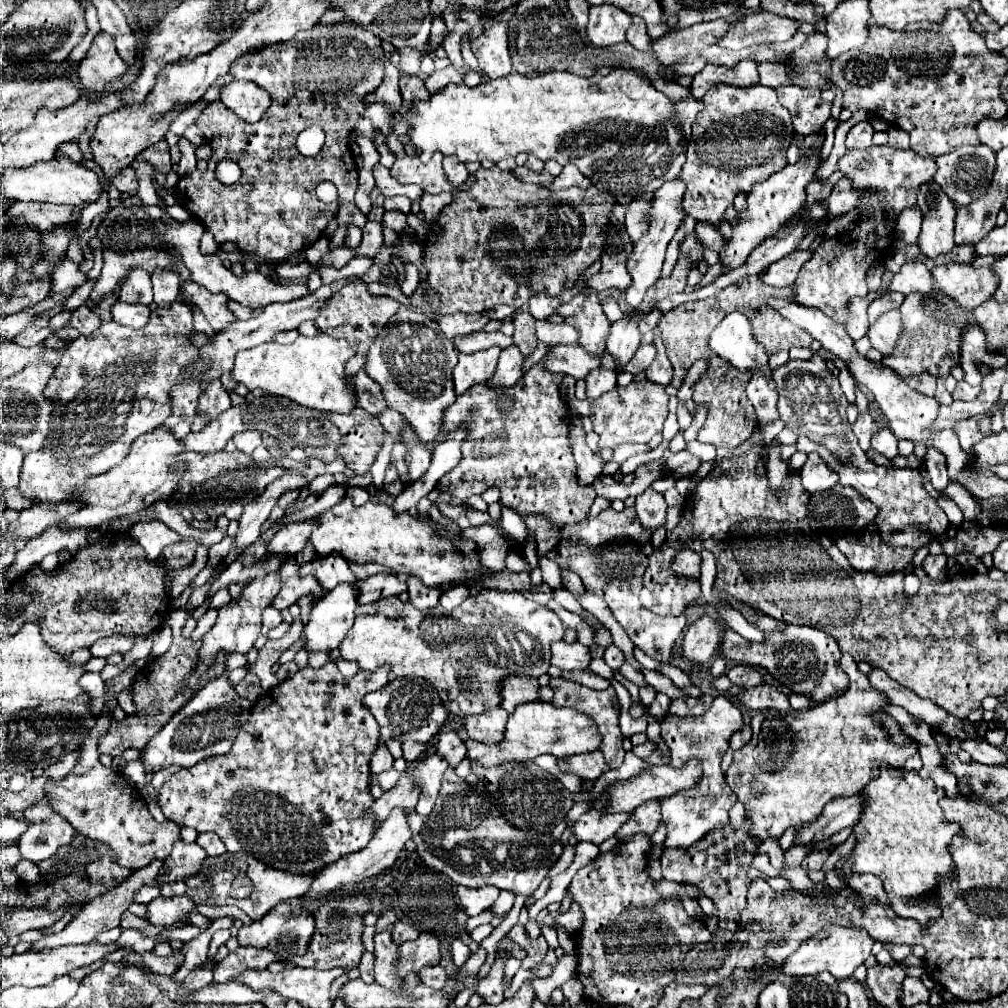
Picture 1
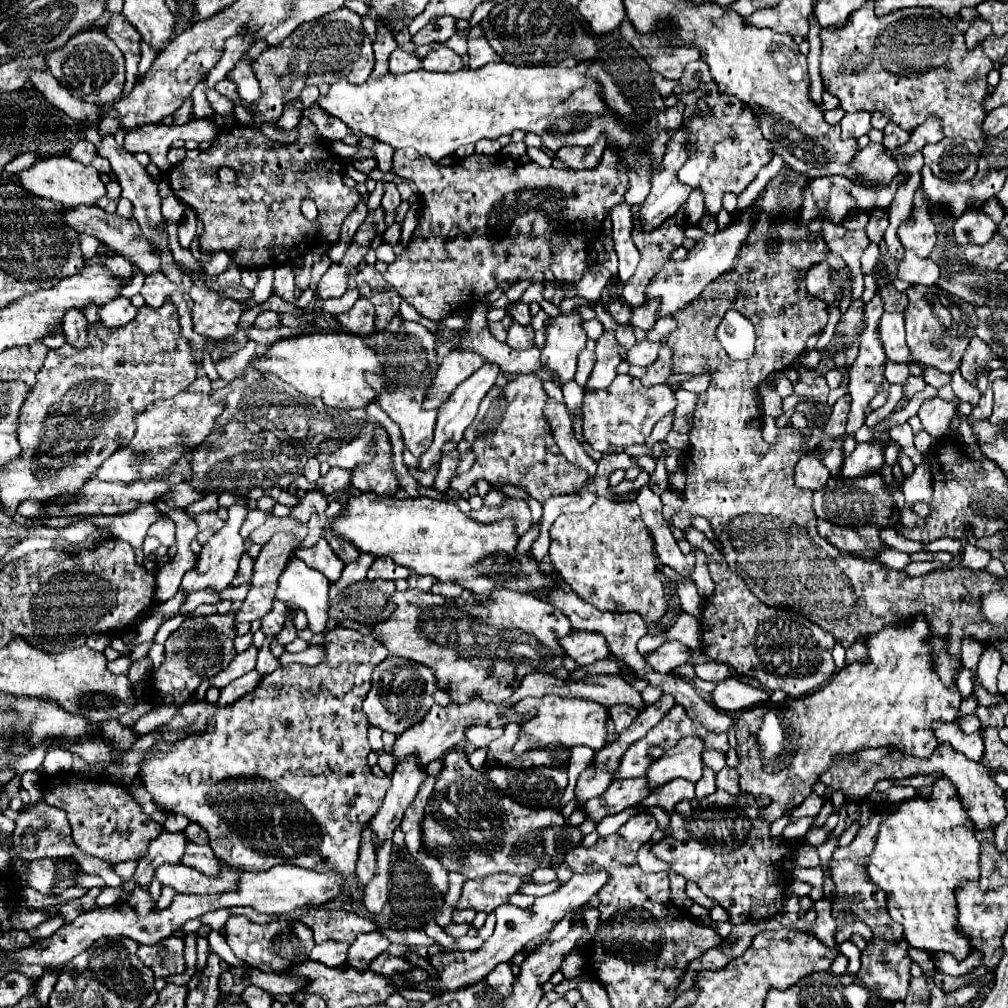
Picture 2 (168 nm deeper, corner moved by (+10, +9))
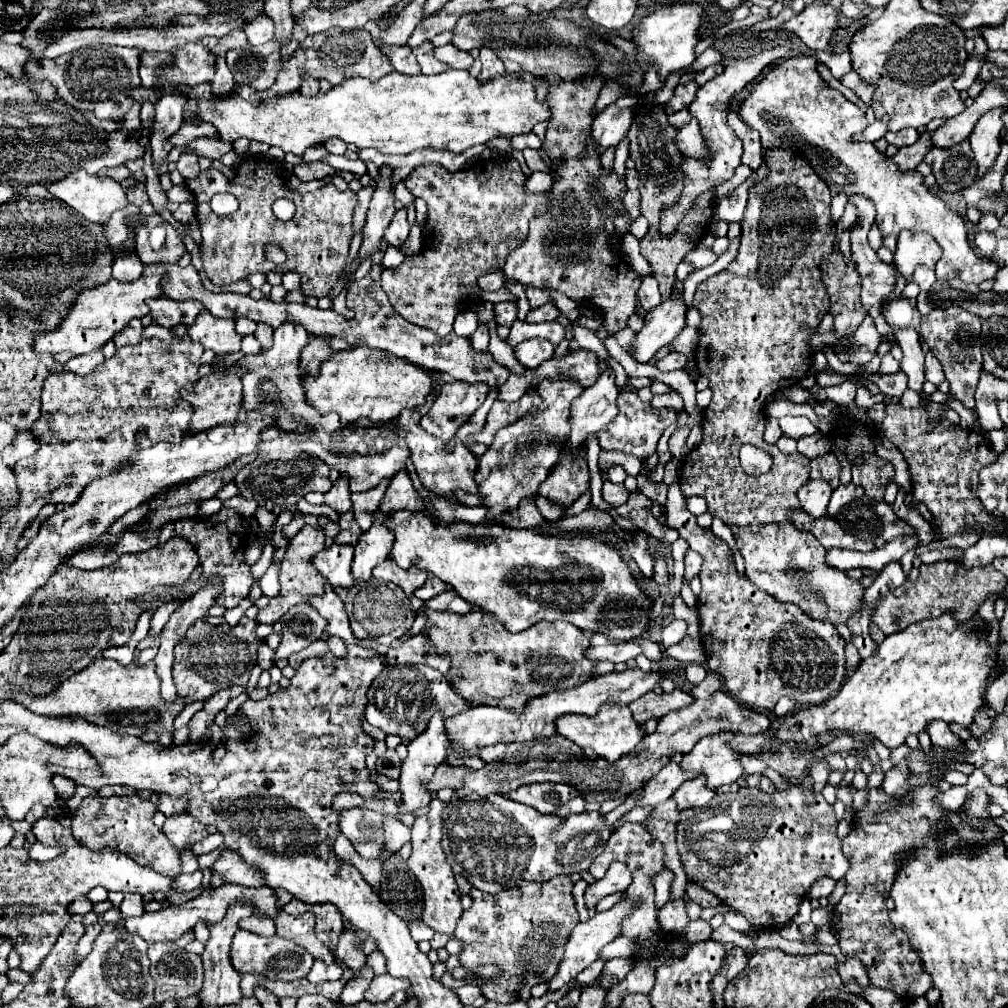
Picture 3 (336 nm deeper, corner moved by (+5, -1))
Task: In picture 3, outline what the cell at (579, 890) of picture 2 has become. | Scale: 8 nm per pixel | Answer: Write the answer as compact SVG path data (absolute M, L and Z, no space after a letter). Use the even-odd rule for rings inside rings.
M622 862L610 864L606 876L602 880L596 880L586 888L586 908L594 908L604 896L608 894L620 894L624 892L632 882L630 870Z

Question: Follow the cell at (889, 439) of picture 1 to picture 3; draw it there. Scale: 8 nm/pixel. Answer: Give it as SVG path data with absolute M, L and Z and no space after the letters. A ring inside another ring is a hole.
M850 482L850 484L840 484L840 486L834 490L832 498L830 498L828 516L834 518L844 504L848 504L848 502L854 500L854 498L860 498L862 494L864 494L864 488L862 488L862 486L856 486L856 484L852 484L852 482Z

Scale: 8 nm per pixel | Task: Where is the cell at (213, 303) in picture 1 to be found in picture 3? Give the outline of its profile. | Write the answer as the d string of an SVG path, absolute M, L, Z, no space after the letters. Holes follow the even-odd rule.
M202 310L196 322L188 328L188 334L194 342L214 350L216 354L240 352L242 336L236 332L232 318L216 318L208 310Z

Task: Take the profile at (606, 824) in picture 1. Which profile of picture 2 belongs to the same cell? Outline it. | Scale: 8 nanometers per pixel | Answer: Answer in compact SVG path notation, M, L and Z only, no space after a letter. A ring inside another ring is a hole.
M627 778L627 780L613 780L611 786L605 790L605 794L591 798L583 808L587 810L587 816L599 822L605 816L619 814L621 810L641 804L649 794L653 792L651 786L645 786L645 778Z

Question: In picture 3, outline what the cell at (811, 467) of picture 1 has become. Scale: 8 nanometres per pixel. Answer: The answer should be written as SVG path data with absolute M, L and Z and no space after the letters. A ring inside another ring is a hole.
M810 480L808 484L804 484L798 490L798 500L804 512L808 512L810 516L824 516L828 502L830 502L830 494L832 494L832 486L828 484L828 480Z

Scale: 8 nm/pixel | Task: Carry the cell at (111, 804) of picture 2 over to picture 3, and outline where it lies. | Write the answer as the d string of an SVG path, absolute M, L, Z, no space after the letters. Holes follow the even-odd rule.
M112 796L112 798L86 798L80 808L72 816L72 832L74 838L90 850L118 848L118 852L136 858L142 866L150 866L156 872L162 872L170 878L176 878L180 868L178 850L170 844L170 840L154 826L152 816L156 812L156 804L150 800L142 800L138 796Z

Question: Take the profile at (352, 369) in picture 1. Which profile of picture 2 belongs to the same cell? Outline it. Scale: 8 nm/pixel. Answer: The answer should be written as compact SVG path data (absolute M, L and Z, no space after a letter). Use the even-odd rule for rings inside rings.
M359 298L347 314L341 314L337 318L347 330L357 332L357 336L369 336L373 332L373 316L373 304L367 298Z

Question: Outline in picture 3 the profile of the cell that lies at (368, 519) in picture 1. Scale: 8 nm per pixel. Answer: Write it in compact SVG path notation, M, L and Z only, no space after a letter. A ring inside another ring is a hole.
M398 510L390 512L384 524L396 532L396 540L390 550L390 558L404 570L416 566L458 592L464 600L478 606L484 612L496 616L510 632L522 632L540 620L566 620L580 630L606 632L618 640L632 640L646 632L648 612L652 602L640 592L636 580L628 564L622 560L620 552L614 546L598 538L562 538L554 534L544 534L532 528L508 528L504 524L492 526L474 526L468 522L432 522L424 512ZM466 534L484 534L490 536L490 544L478 544L474 540L466 540Z

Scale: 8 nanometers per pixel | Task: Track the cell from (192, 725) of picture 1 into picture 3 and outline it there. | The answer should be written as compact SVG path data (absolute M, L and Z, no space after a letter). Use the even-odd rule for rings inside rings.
M261 643L257 652L257 663L262 664L262 669L266 670L273 666L274 651L266 644Z

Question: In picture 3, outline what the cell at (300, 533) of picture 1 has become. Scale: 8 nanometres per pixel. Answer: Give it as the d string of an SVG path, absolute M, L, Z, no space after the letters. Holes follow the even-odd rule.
M340 478L334 482L334 486L324 494L324 502L336 512L336 514L344 514L352 508L350 502L350 490L348 490L348 480Z

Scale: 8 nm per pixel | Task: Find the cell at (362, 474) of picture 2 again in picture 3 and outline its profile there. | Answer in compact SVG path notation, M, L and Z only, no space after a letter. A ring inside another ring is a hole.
M406 468L398 470L392 476L378 510L382 514L388 514L392 510L424 510L424 502L418 496L418 492L412 488Z

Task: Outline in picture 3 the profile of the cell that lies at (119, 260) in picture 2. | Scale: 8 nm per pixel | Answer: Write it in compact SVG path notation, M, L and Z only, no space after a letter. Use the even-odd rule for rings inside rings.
M134 252L118 254L112 264L112 278L120 280L120 282L134 282L142 276L142 268L144 268L144 264Z

